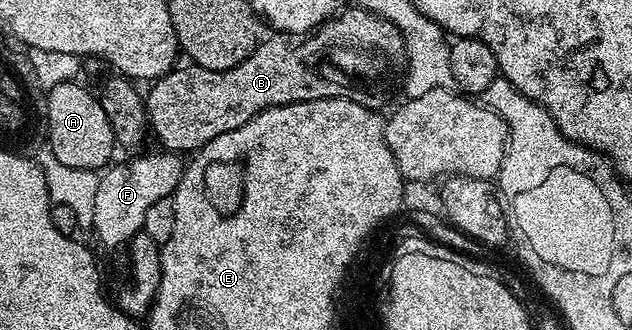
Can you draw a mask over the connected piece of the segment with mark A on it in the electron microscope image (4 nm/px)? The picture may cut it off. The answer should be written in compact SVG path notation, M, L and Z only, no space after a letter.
M79 80L60 82L47 90L48 97L48 141L47 148L66 167L100 171L113 160L112 149L117 148L114 132L106 117L99 96L91 93Z

